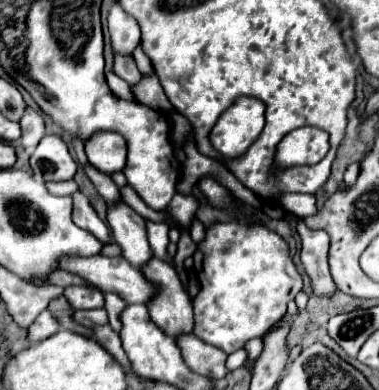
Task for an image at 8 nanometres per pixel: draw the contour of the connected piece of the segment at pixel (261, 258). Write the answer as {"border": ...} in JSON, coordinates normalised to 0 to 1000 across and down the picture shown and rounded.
{"border":[[[641,567],[557,572],[541,613],[520,623],[509,672],[530,726],[509,767],[509,854],[594,905],[641,895],[657,869],[694,859],[752,808],[757,777],[799,741],[799,710],[763,659],[757,623],[689,577],[652,577]]]}

